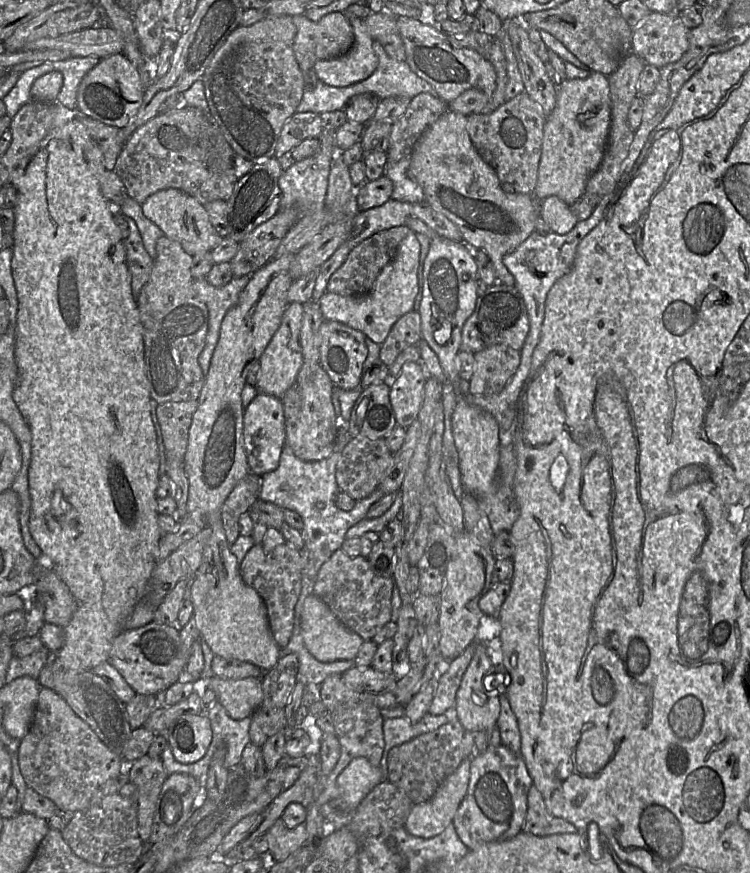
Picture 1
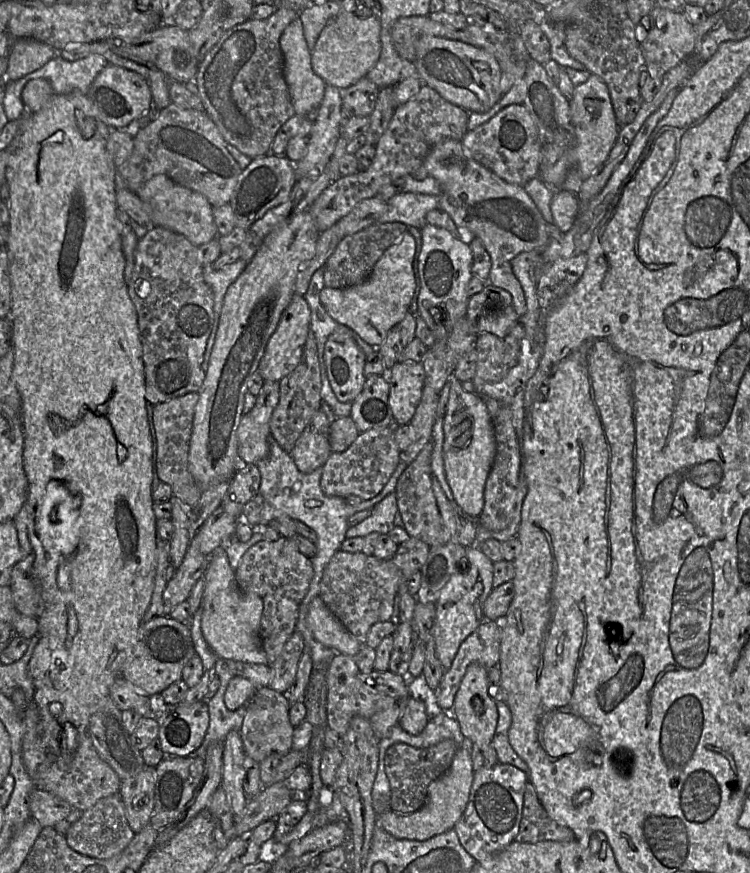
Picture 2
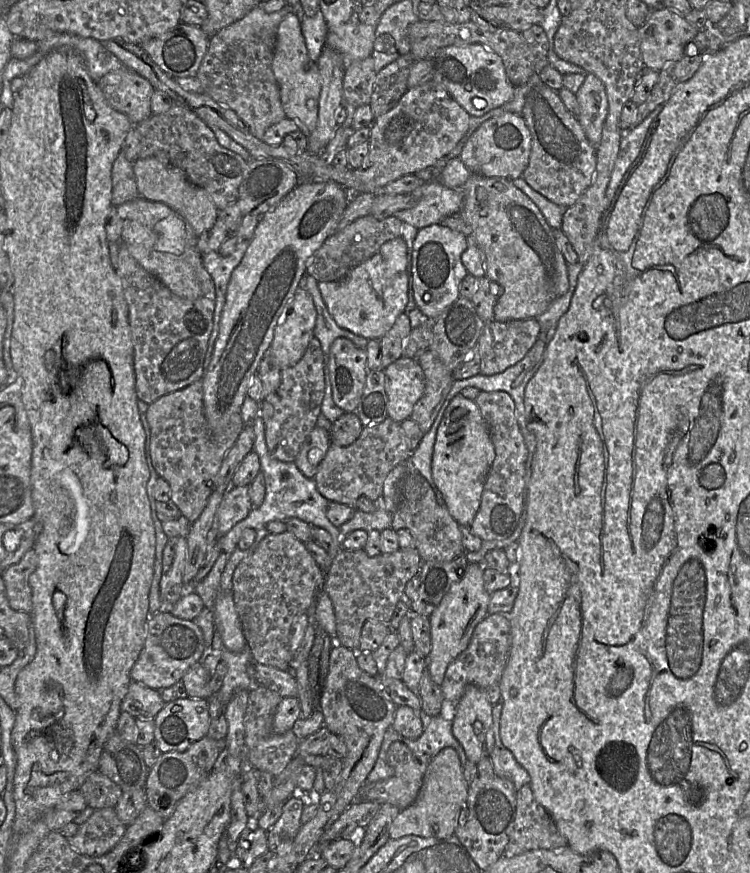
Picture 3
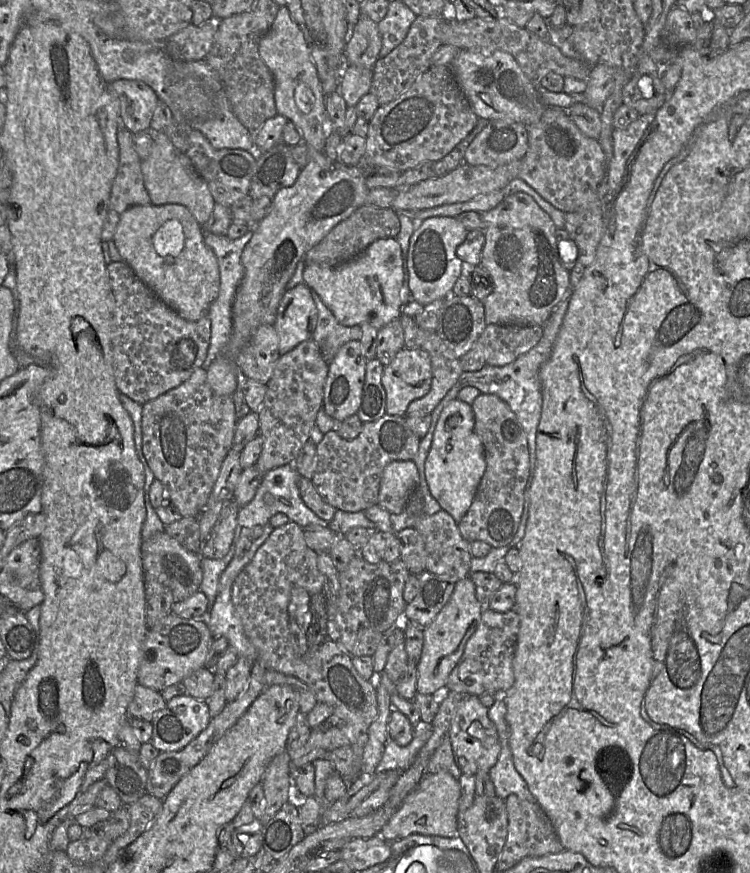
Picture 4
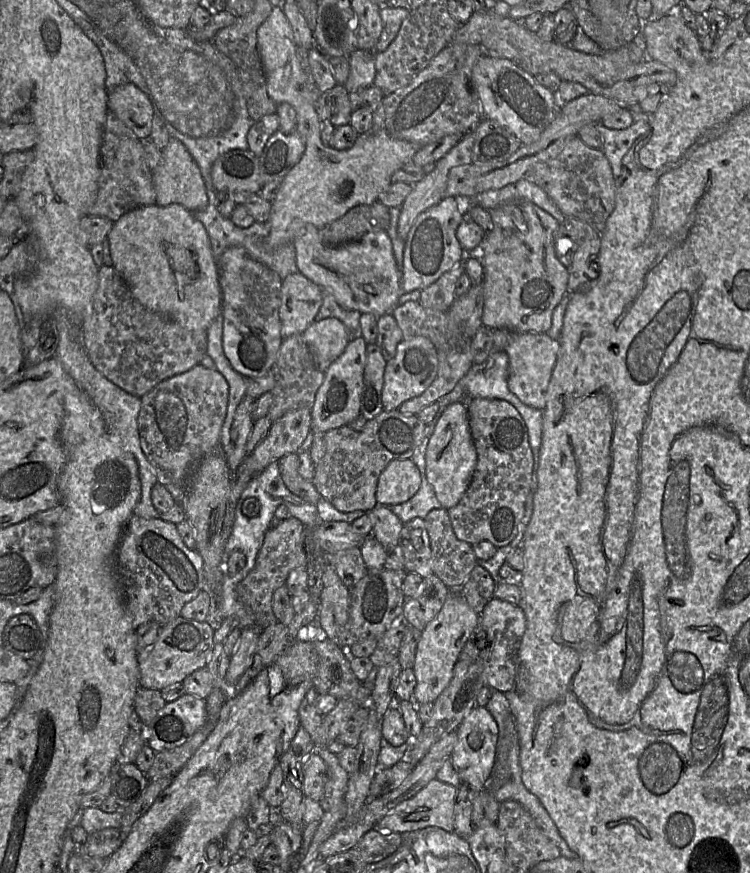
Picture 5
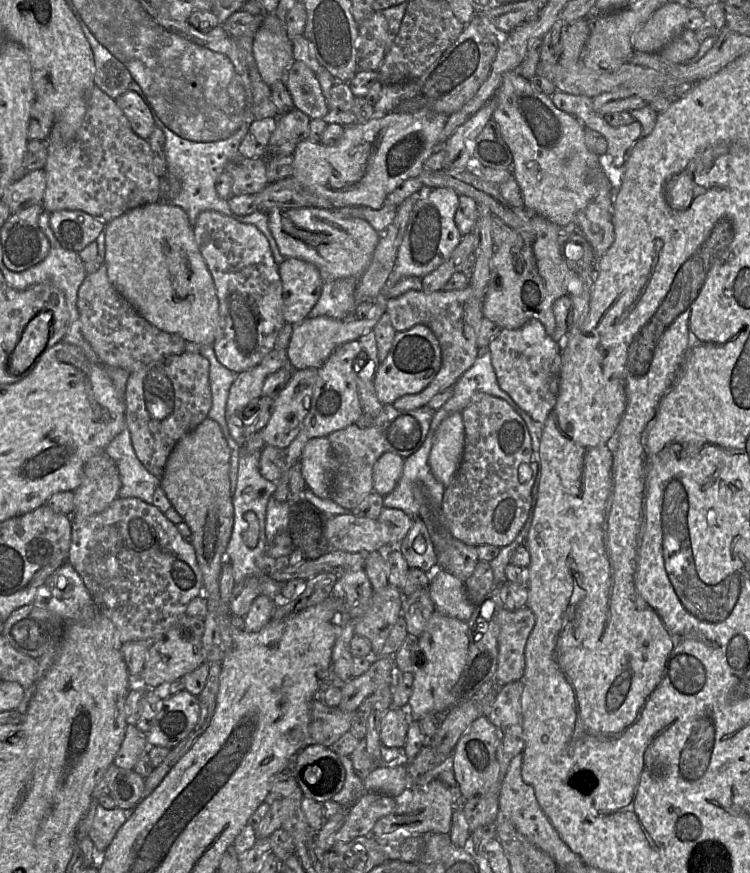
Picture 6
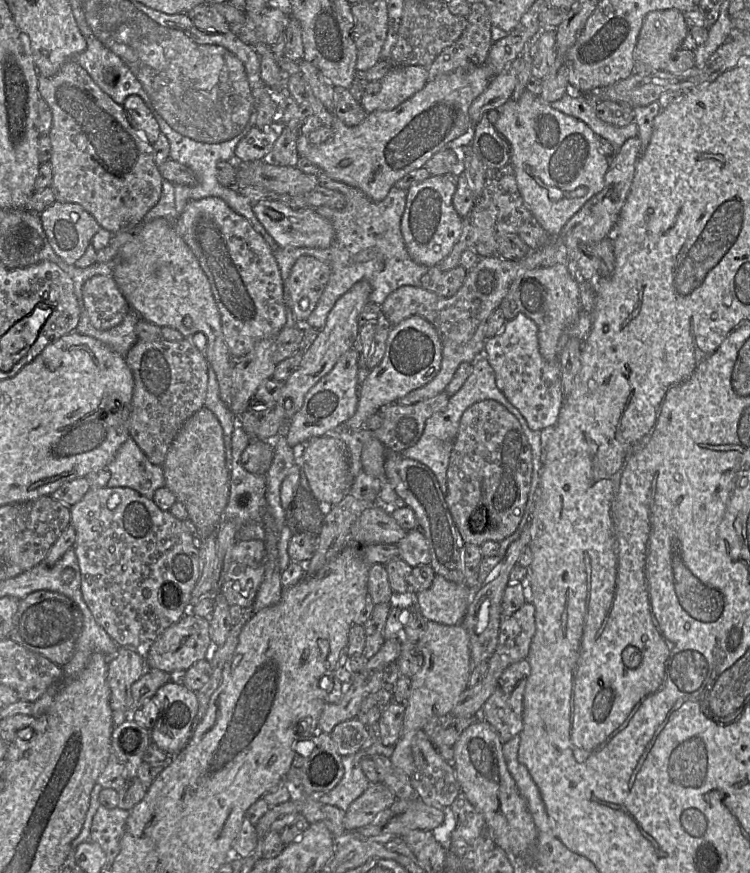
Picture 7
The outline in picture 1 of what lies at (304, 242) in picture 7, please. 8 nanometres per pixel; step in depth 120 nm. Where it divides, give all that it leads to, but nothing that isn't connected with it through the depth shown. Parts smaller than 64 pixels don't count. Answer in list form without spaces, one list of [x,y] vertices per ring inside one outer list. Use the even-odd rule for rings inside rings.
[[[411,233],[401,241],[395,257],[383,268],[368,293],[358,296],[341,296],[326,291],[319,299],[323,318],[327,321],[346,324],[381,345],[393,325],[403,315],[413,311],[418,293],[419,258],[420,243],[416,234]]]

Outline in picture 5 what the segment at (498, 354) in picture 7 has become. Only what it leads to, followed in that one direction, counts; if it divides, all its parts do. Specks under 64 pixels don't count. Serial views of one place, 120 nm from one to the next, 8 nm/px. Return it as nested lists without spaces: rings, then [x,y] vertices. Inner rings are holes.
[[[512,332],[505,352],[509,357],[508,387],[518,399],[527,406],[543,411],[546,405],[546,392],[556,364],[560,348],[559,339],[551,338],[547,333]]]

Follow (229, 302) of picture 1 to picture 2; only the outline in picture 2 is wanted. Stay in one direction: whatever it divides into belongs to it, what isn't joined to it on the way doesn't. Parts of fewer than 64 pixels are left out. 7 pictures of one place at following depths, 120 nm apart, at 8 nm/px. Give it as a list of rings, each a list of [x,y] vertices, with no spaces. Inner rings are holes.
[[[239,258],[236,262],[224,266],[222,269],[214,269],[212,264],[205,265],[203,267],[203,276],[205,282],[209,285],[213,292],[214,305],[213,305],[213,326],[209,335],[206,349],[204,352],[204,358],[201,364],[201,368],[206,372],[214,345],[220,314],[222,311],[224,297],[228,287],[237,279],[246,267],[245,260]]]

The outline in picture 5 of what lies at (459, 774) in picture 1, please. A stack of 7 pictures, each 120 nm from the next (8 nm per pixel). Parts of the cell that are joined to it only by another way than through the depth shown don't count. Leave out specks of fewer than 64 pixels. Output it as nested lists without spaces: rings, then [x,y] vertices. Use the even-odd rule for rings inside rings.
[[[431,780],[415,796],[399,804],[393,811],[388,813],[375,828],[382,833],[408,833],[427,827],[439,827],[448,832],[455,831],[454,805],[457,788],[440,780]]]

